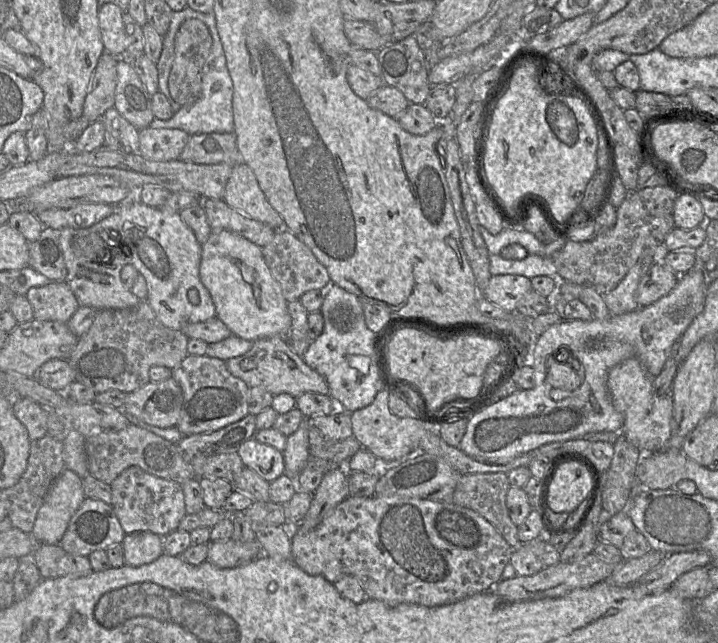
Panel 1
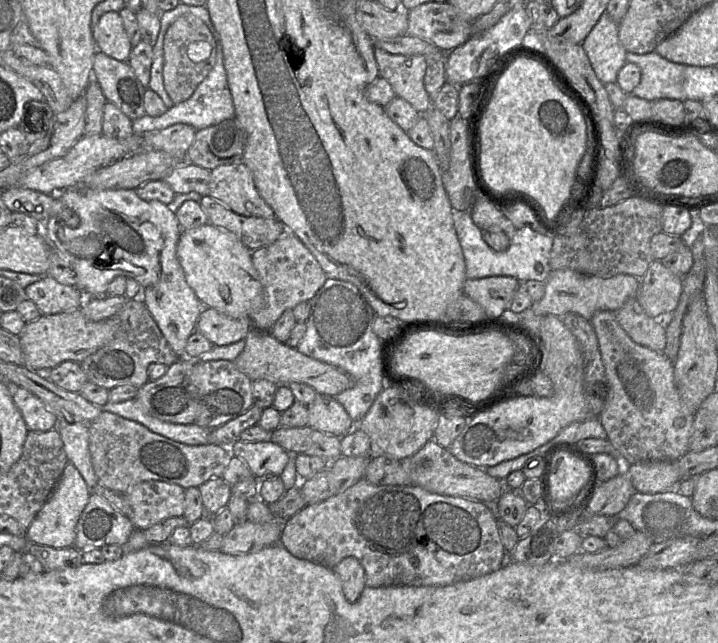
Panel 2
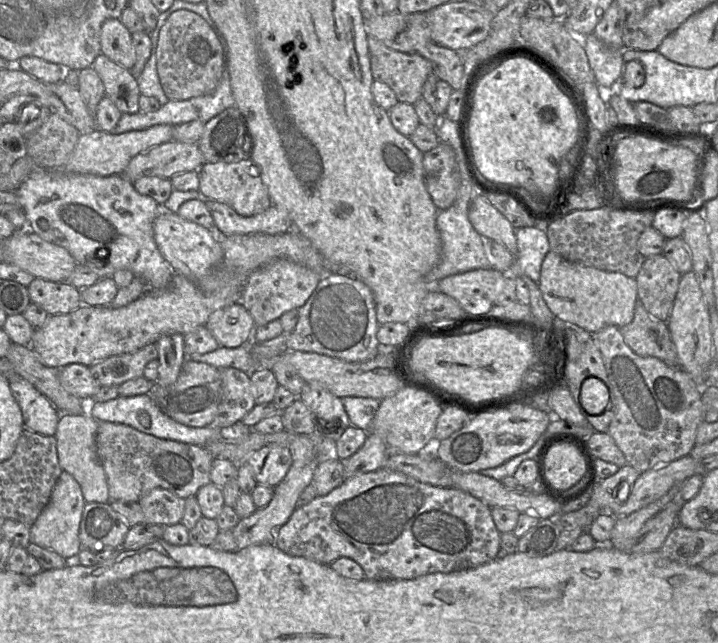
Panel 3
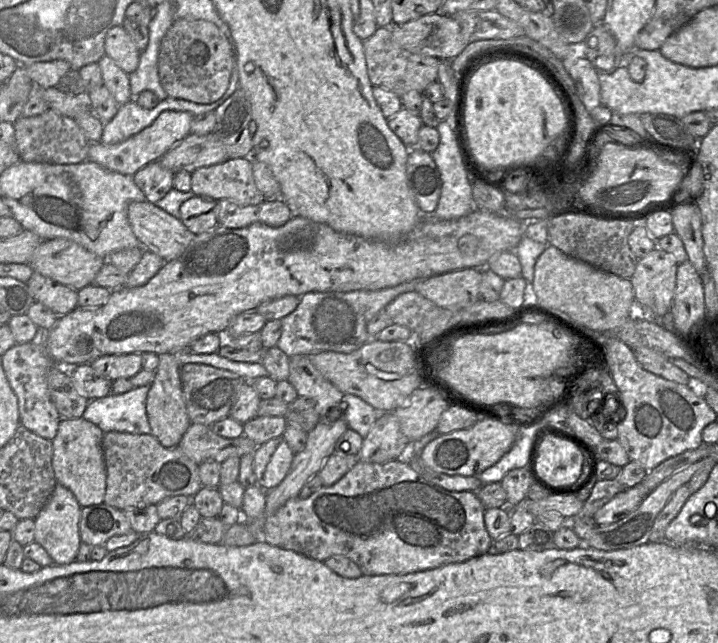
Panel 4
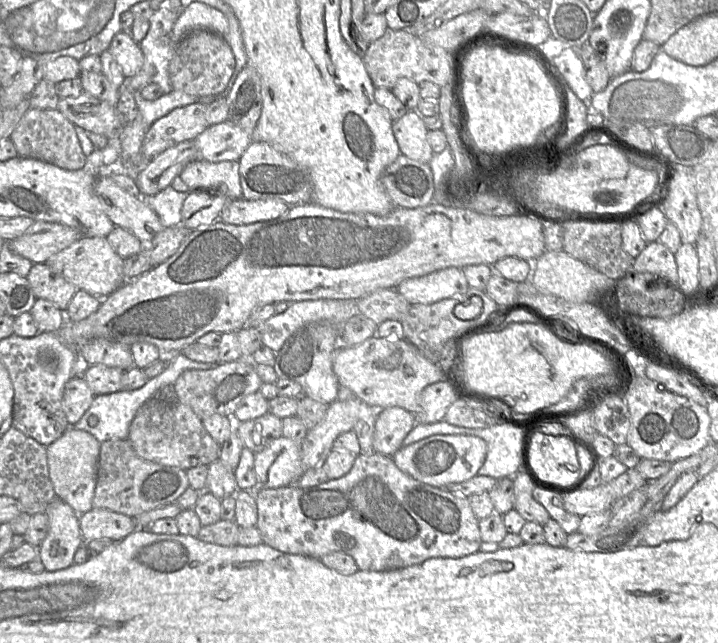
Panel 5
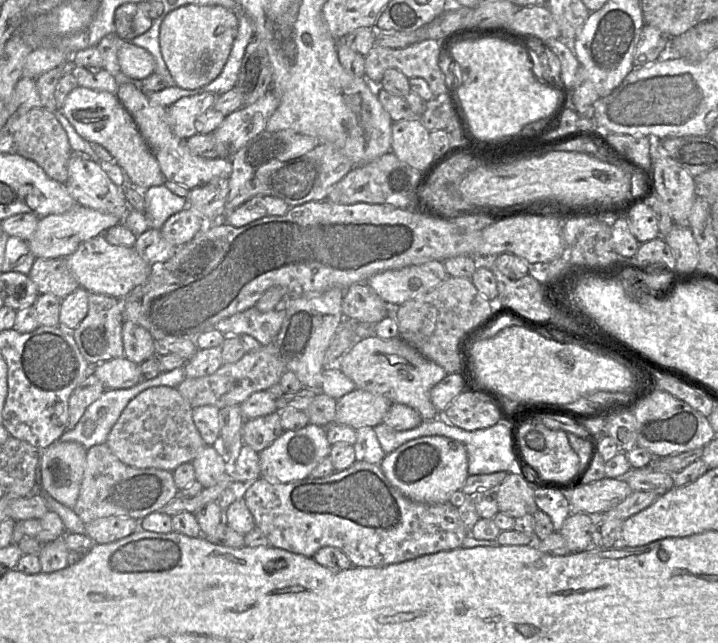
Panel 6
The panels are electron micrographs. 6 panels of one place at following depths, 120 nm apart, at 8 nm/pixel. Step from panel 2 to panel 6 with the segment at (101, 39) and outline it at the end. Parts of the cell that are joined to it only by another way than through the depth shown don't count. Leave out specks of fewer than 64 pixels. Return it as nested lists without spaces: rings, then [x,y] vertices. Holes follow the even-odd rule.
[[[128,40],[119,41],[117,55],[121,73],[129,78],[143,80],[155,72],[154,57]]]

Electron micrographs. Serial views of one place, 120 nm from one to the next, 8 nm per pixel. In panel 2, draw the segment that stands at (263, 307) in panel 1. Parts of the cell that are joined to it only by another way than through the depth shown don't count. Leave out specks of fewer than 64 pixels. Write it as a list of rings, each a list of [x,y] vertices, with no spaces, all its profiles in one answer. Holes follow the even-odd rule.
[[[206,223],[182,230],[177,257],[189,286],[205,307],[214,308],[232,318],[249,318],[264,304],[264,291],[252,263],[251,250],[234,234]]]

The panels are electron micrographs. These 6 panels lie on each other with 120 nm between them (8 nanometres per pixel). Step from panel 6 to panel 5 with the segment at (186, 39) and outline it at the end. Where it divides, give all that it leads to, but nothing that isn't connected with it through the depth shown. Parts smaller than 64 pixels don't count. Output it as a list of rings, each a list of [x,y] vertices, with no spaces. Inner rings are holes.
[[[192,2],[175,21],[170,39],[177,45],[187,34],[198,29],[207,29],[225,37],[229,22],[220,10],[202,2]]]

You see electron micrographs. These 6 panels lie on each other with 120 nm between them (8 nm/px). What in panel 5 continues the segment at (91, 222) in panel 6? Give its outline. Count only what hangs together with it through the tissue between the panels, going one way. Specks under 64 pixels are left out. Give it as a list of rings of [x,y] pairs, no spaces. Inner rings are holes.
[[[35,221],[24,234],[8,241],[10,249],[33,263],[45,263],[51,256],[62,251],[82,237],[67,225]]]

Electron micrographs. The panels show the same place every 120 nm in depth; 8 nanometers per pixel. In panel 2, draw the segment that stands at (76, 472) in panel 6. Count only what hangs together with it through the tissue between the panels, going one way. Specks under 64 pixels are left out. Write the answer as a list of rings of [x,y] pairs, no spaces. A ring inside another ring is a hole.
[[[58,419],[56,426],[63,441],[69,463],[73,464],[87,486],[92,489],[98,484],[89,450],[90,424],[83,422],[70,423]]]

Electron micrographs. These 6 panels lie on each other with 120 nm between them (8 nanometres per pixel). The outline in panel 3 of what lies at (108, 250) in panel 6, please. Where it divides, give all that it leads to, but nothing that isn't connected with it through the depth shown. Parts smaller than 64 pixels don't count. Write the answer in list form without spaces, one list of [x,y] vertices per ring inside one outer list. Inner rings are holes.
[[[17,229],[3,242],[4,261],[54,282],[68,282],[77,262],[68,250],[43,240],[28,229]]]

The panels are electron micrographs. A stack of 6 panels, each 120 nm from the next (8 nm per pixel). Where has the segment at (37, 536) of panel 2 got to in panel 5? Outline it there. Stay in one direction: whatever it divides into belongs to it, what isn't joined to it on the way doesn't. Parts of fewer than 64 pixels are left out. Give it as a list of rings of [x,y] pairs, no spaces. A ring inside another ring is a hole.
[[[55,498],[45,511],[49,528],[38,547],[44,571],[57,571],[71,566],[77,549],[83,544],[79,514],[66,502]]]

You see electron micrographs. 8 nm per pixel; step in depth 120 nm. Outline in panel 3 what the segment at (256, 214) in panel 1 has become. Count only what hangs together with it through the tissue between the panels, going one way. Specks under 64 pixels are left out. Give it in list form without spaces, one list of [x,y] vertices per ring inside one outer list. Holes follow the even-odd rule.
[[[250,158],[232,163],[204,163],[198,172],[198,191],[201,197],[225,203],[241,216],[256,215],[272,205],[267,188],[262,183],[259,168]]]

